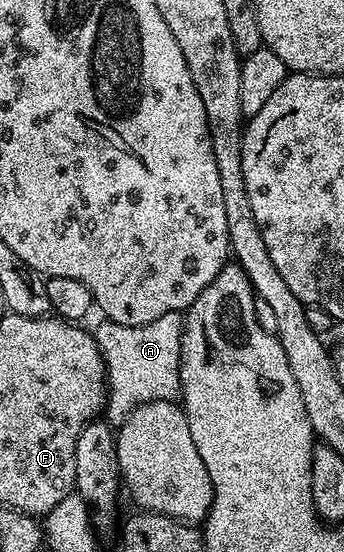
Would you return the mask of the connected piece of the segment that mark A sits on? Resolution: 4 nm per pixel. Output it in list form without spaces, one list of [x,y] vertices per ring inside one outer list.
[[[162,314],[162,318],[154,318],[154,322],[146,322],[146,326],[122,326],[107,318],[101,321],[94,328],[94,335],[104,355],[104,375],[108,378],[107,419],[119,426],[134,409],[151,400],[175,401],[180,395],[183,315]]]

